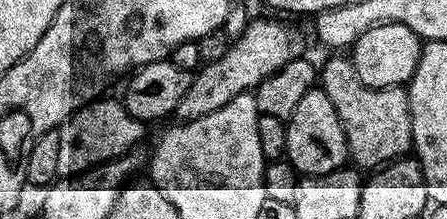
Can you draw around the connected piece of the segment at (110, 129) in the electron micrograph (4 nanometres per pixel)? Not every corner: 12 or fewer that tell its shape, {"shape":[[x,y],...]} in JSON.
{"shape":[[119,98],[60,124],[58,176],[127,155],[146,131]]}

